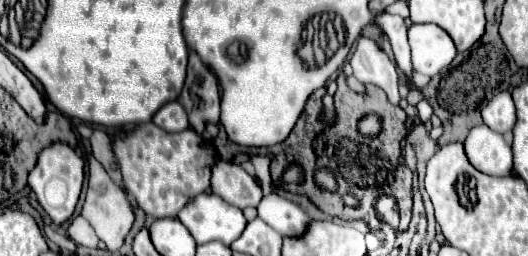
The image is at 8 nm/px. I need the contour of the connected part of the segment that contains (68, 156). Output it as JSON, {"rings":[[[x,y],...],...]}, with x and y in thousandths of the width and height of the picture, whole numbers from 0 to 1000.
{"rings":[[[100,555],[93,570],[85,570],[74,609],[70,609],[70,641],[66,656],[55,672],[51,695],[55,734],[63,742],[63,758],[70,766],[70,789],[78,797],[78,813],[93,836],[93,852],[104,875],[119,875],[123,859],[134,852],[150,758],[153,758],[153,719],[157,719],[157,617],[123,555]]]}

